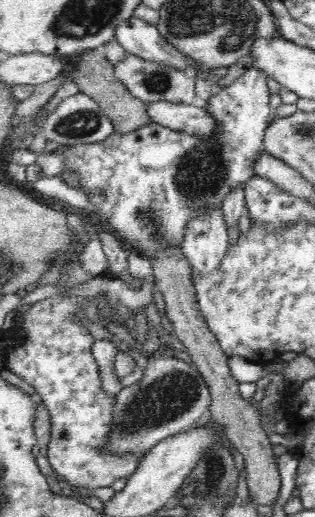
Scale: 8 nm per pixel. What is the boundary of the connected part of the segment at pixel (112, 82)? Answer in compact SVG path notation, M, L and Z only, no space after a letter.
M103 45L95 50L87 50L85 53L79 54L78 62L75 68L71 70L71 75L73 75L73 81L79 85L81 93L85 93L99 101L103 111L115 123L117 134L125 136L125 134L131 134L142 129L143 126L153 124L153 119L147 111L148 104L129 94L125 85L115 76L114 66L109 64Z

